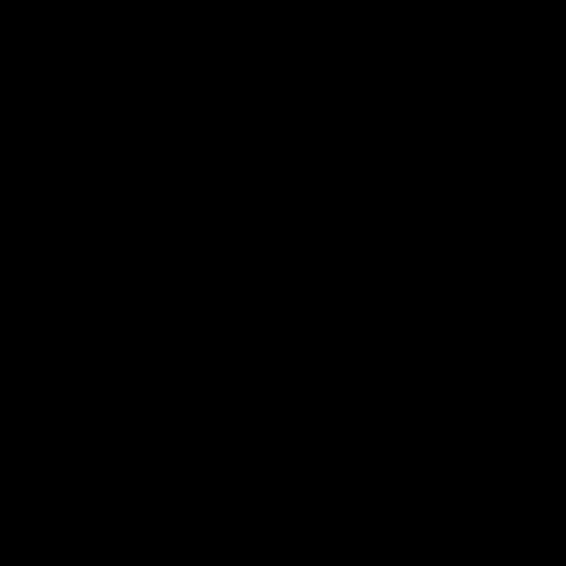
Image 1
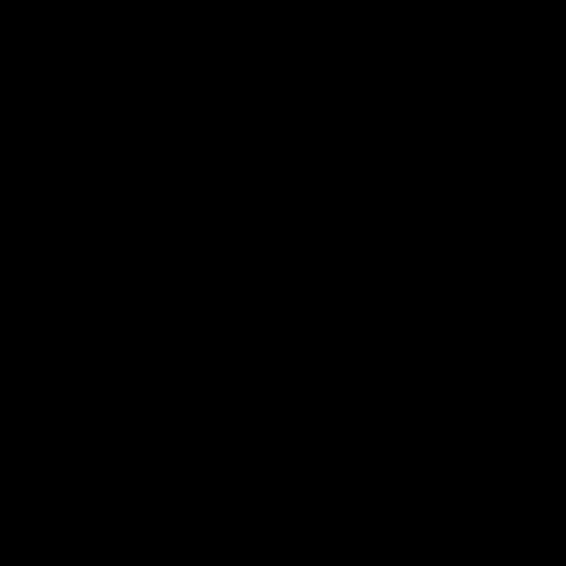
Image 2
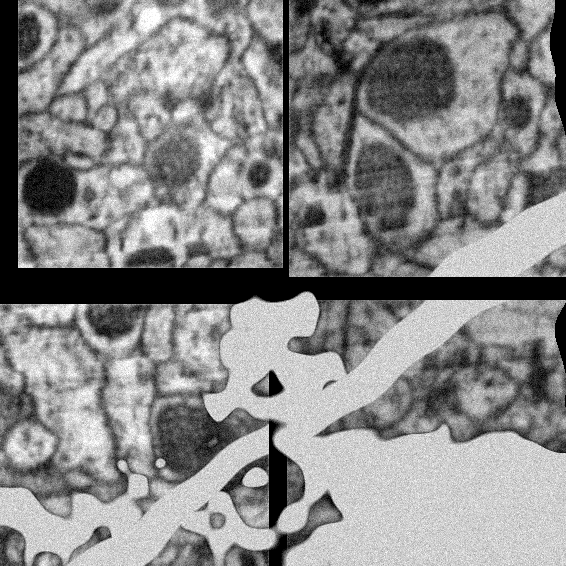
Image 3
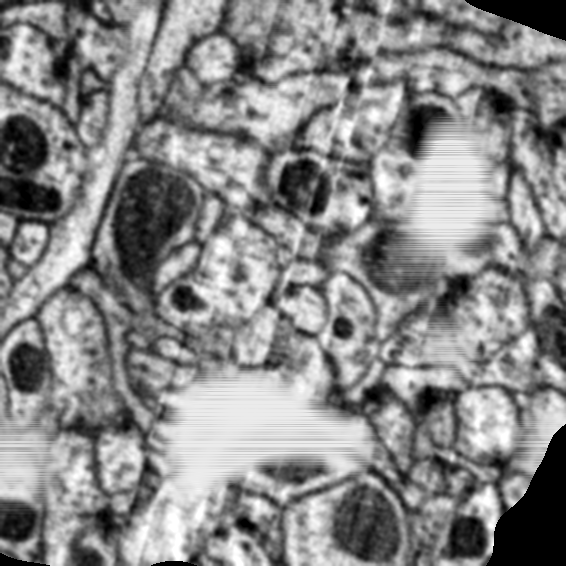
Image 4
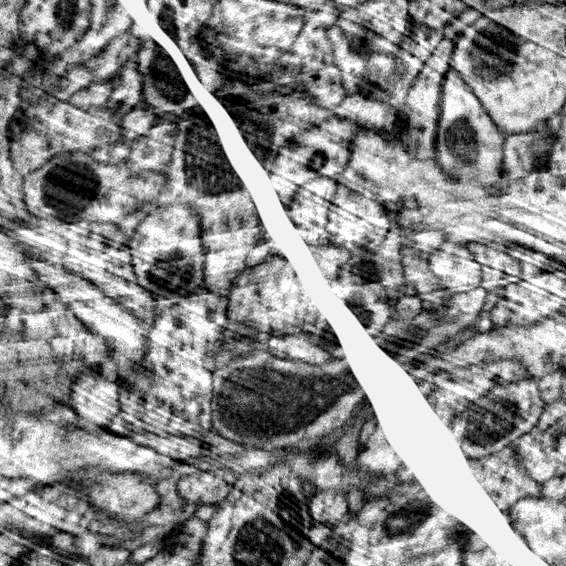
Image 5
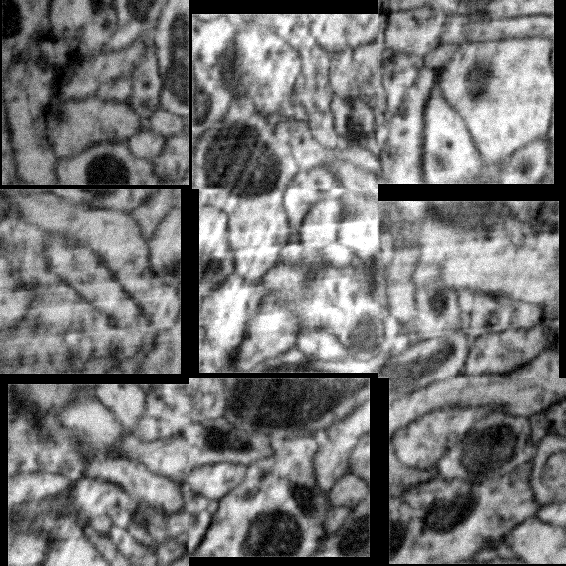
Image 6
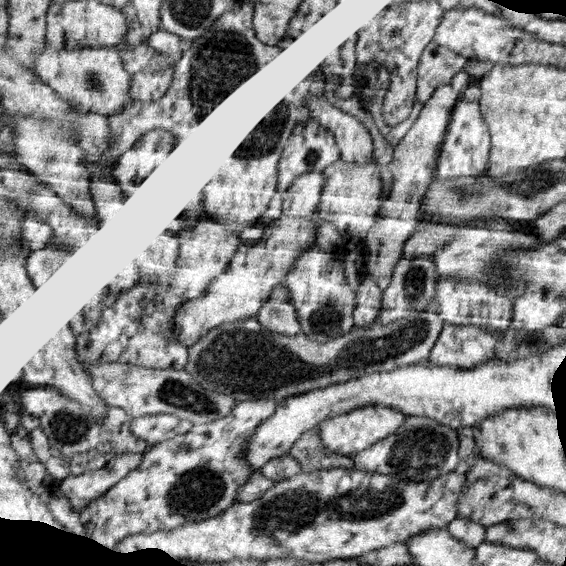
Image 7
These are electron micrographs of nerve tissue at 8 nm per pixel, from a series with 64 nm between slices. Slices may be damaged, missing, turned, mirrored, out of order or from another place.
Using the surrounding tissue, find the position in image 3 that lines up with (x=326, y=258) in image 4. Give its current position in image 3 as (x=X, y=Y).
(x=202, y=225)

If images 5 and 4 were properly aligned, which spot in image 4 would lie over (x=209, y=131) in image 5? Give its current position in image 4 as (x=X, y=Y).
(x=417, y=261)

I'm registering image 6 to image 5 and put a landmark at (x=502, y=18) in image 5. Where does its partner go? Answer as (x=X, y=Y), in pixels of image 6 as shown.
(x=488, y=44)

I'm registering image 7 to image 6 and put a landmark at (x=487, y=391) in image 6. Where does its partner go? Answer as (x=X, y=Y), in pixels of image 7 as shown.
(x=427, y=394)

